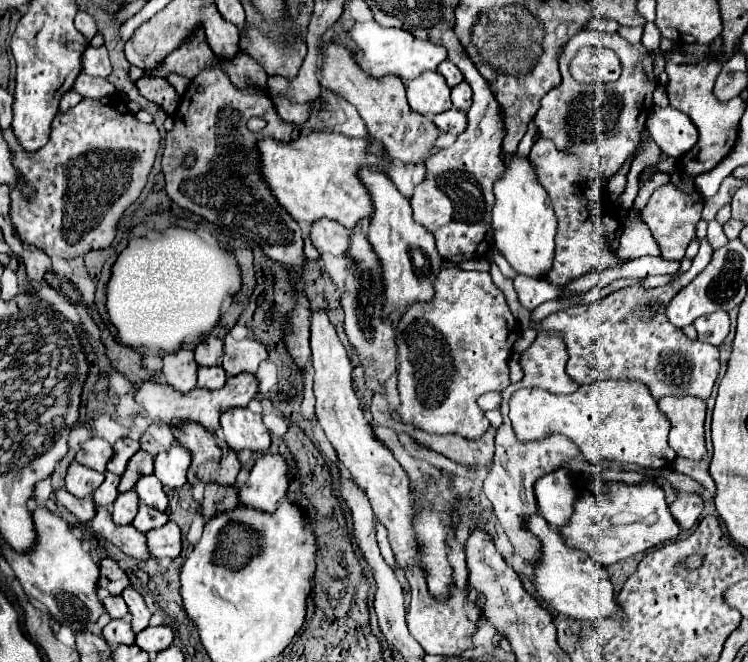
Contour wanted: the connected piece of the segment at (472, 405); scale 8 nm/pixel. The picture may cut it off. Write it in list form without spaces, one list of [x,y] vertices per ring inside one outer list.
[[[444,268],[434,286],[434,298],[428,302],[414,302],[396,324],[396,346],[398,346],[398,394],[400,406],[398,416],[404,424],[410,424],[428,434],[458,434],[466,440],[478,440],[488,430],[488,420],[476,400],[490,392],[502,392],[508,384],[508,358],[512,346],[520,336],[520,326],[512,316],[504,294],[494,286],[488,272],[466,272]]]

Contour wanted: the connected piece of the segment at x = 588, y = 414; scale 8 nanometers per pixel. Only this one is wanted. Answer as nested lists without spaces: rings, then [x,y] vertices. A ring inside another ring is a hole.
[[[638,380],[594,382],[566,396],[550,394],[542,388],[524,388],[510,398],[510,420],[518,440],[538,440],[550,432],[568,436],[590,464],[604,458],[664,468],[676,458],[676,452],[668,446],[670,422],[658,410],[648,386]]]

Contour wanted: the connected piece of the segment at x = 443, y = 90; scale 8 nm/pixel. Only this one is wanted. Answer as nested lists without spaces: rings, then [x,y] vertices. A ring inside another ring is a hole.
[[[424,72],[406,86],[408,104],[412,110],[432,118],[452,108],[450,86],[438,72]]]

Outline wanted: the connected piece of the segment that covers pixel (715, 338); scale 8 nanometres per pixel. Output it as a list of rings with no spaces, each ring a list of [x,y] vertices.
[[[712,312],[704,314],[694,322],[694,328],[698,332],[698,340],[710,342],[714,346],[720,346],[722,340],[728,336],[730,330],[730,316],[728,312]]]

